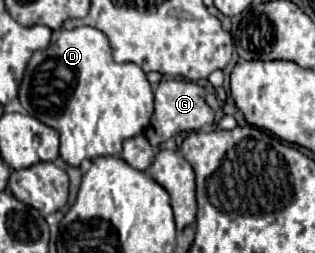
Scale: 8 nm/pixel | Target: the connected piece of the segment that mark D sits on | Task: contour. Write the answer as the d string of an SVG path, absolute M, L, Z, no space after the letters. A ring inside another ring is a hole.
M91 26L73 30L59 28L53 32L51 46L45 52L35 52L27 64L19 102L31 116L59 132L59 157L67 166L79 166L85 158L91 160L95 156L119 156L123 142L139 136L149 126L153 114L153 90L145 72L135 64L115 62L107 36Z

